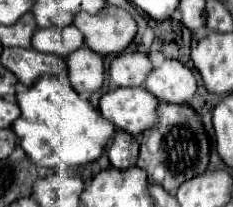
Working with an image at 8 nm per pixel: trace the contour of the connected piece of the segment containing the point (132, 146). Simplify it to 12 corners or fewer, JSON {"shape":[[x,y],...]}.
{"shape":[[115,132],[109,146],[111,166],[125,170],[137,162],[139,144]]}

